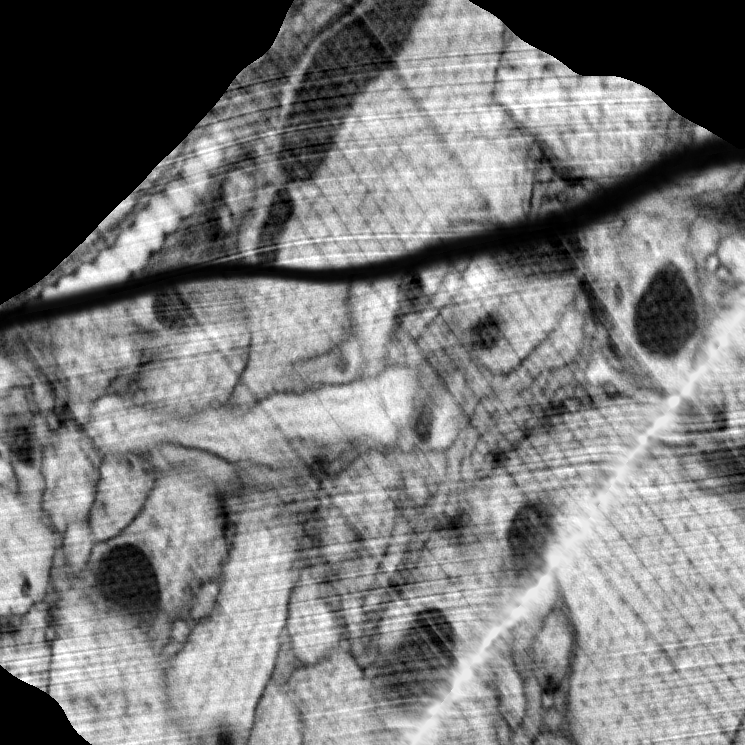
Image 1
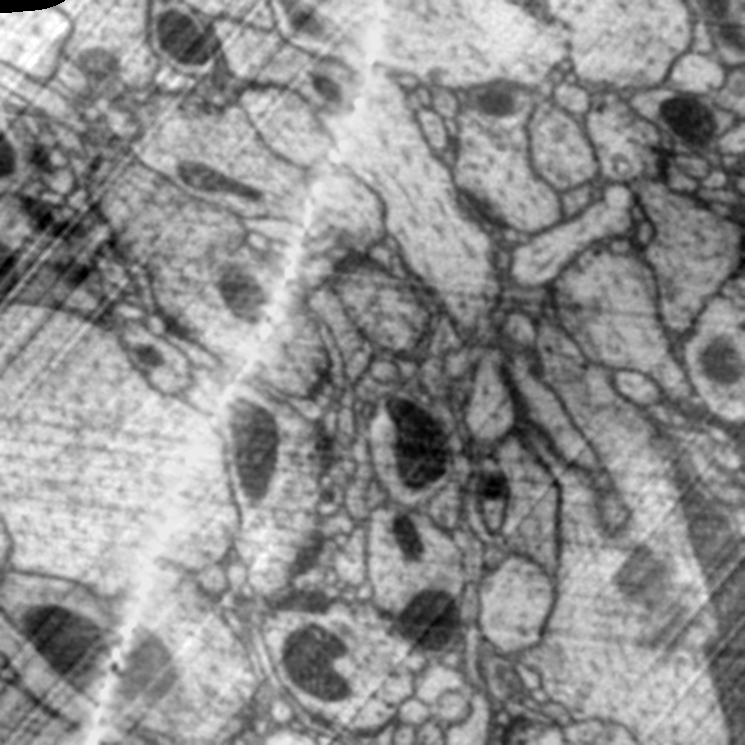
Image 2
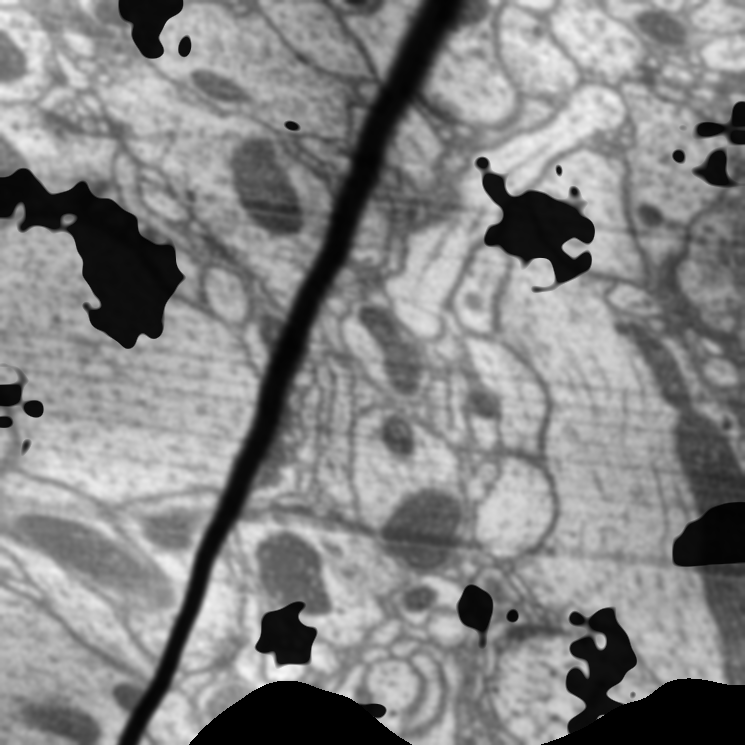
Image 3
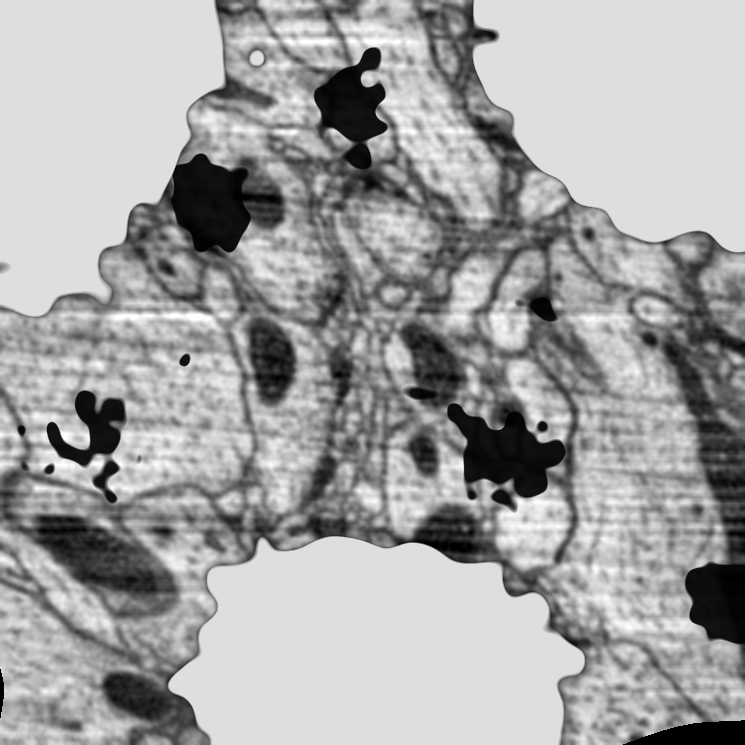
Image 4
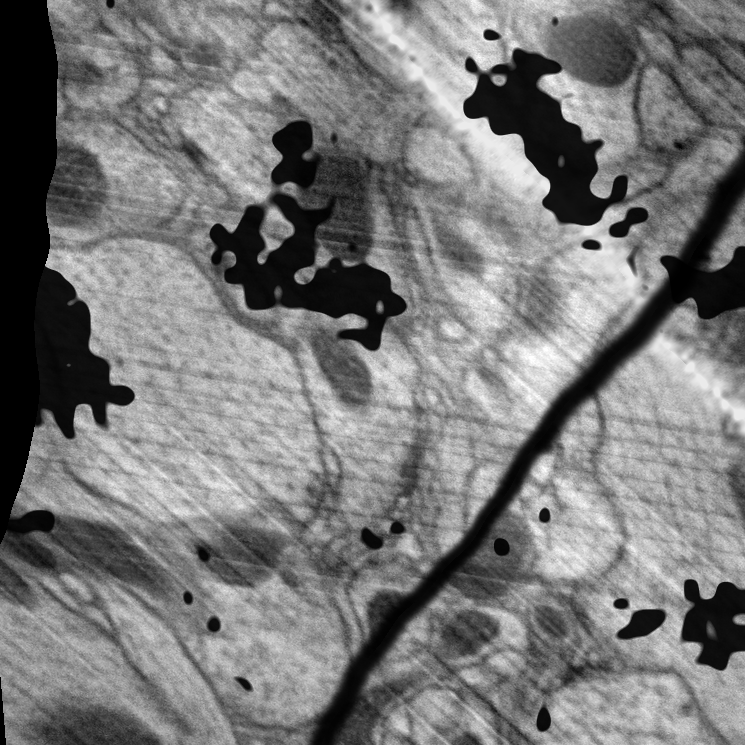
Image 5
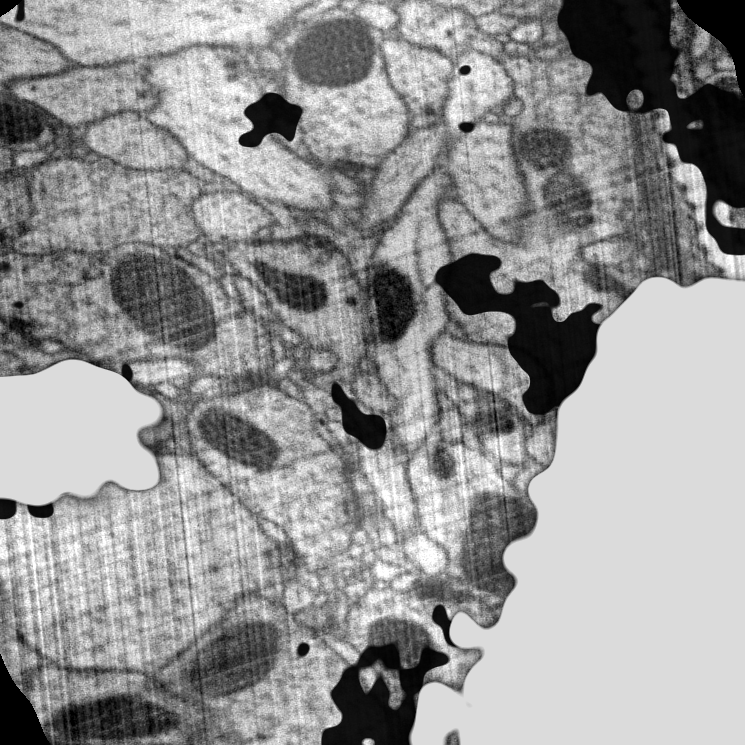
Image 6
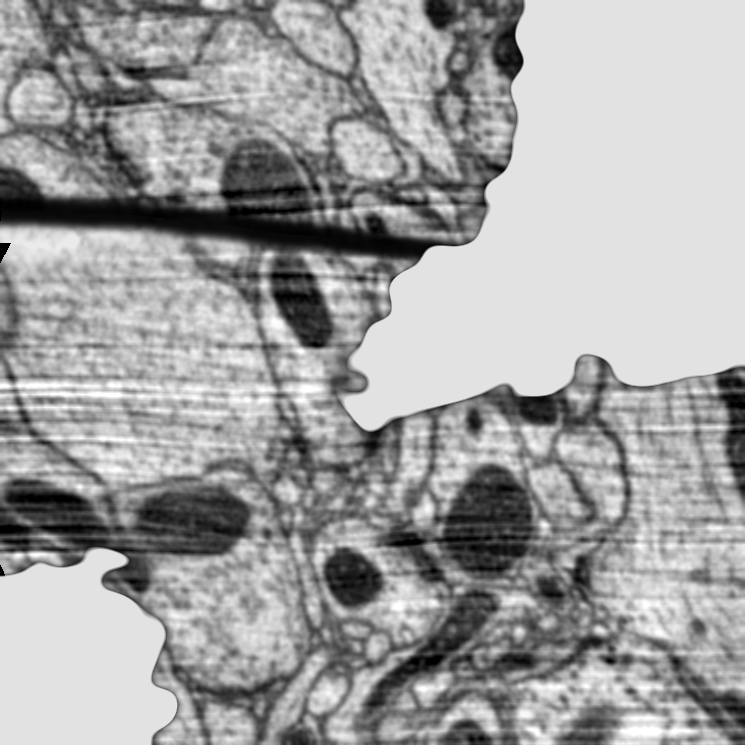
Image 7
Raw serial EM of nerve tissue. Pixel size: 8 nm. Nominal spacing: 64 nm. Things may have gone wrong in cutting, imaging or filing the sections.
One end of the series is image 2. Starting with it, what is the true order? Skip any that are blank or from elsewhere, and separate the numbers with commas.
2, 4, 3, 1, 5, 6, 7

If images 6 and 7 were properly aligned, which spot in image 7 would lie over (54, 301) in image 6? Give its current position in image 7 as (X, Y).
(173, 162)

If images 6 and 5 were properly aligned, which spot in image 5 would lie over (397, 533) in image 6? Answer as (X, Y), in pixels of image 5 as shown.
(439, 518)

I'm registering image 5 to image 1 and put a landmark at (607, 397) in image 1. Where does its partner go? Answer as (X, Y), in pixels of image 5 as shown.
(385, 532)

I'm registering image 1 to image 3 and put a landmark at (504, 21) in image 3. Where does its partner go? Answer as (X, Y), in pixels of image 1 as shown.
(114, 530)

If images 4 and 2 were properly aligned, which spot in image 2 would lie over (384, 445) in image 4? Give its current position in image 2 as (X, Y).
(368, 518)

